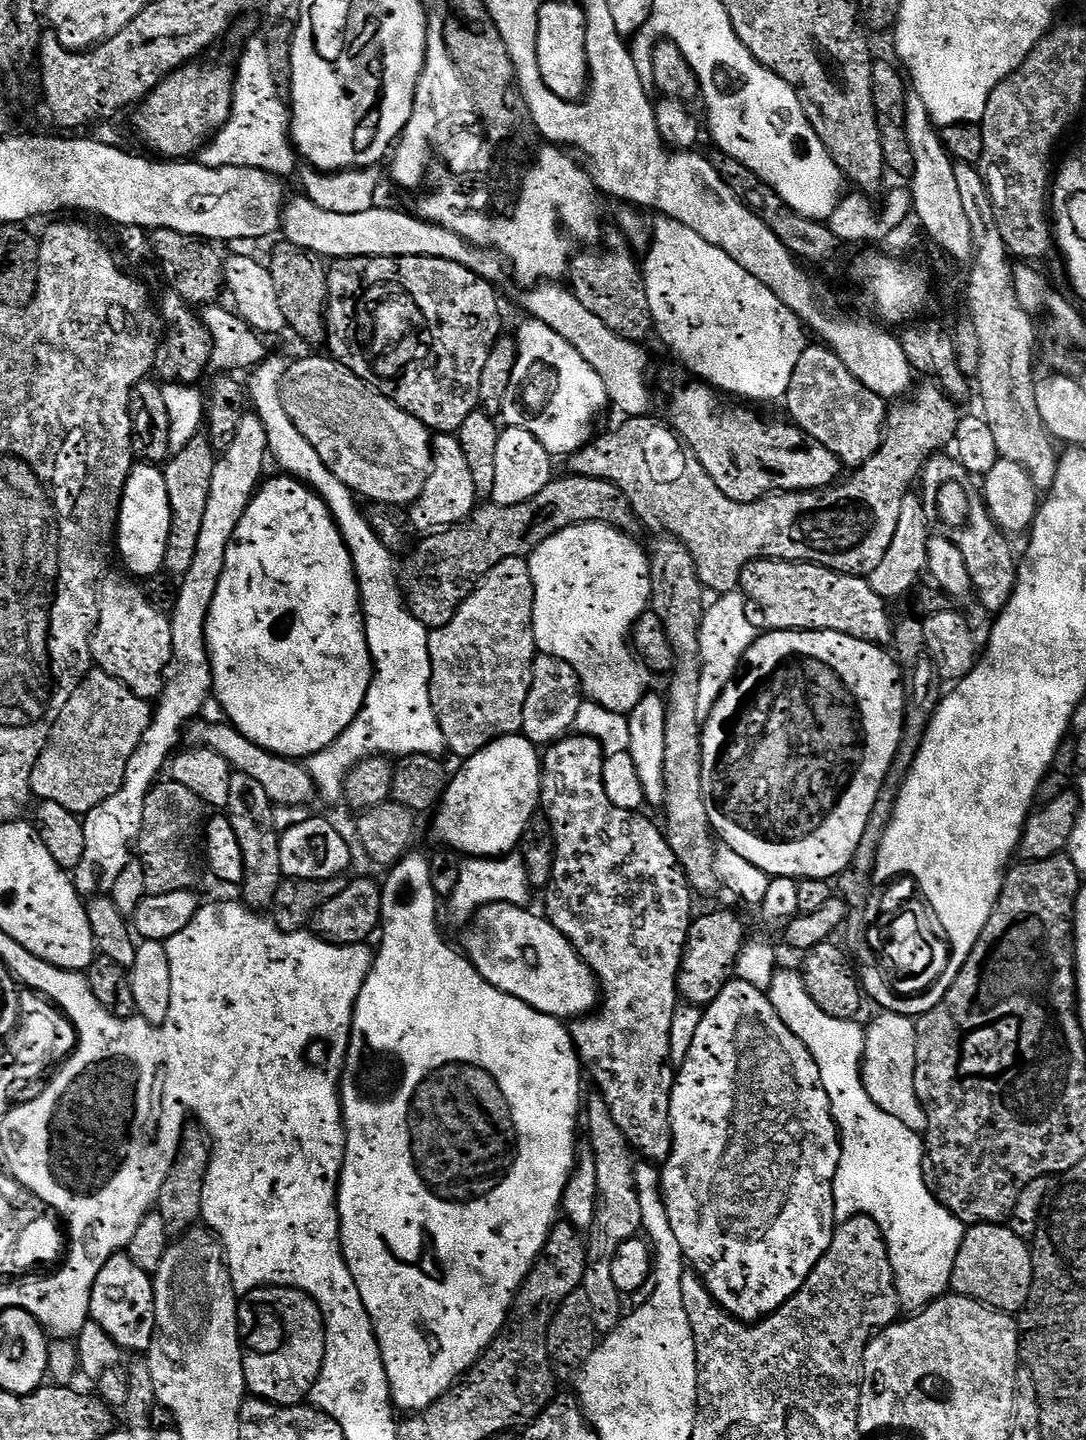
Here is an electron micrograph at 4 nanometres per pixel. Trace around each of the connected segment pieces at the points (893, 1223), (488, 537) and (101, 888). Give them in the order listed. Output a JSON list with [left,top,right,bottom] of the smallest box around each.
[[734,939,966,1314],[398,474,638,630],[74,414,269,897]]

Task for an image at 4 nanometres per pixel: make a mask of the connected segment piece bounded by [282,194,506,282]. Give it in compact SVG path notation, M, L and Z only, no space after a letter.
M298 194L293 200L291 197L285 203L282 217L282 236L287 243L302 246L307 252L316 252L321 258L327 258L332 262L346 258L362 258L363 256L373 256L374 258L421 256L422 258L446 258L450 262L458 262L469 268L474 274L478 274L483 280L493 282L499 281L499 276L506 272L505 261L499 252L487 248L477 248L476 245L463 240L458 234L454 234L449 228L438 222L423 219L416 214L411 216L410 213L399 212L396 208L375 206L360 214L338 214L324 210L321 206L316 206L304 194Z

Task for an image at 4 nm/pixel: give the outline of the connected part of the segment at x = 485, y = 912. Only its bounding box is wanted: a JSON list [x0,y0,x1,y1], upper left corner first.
[463,904,602,1022]

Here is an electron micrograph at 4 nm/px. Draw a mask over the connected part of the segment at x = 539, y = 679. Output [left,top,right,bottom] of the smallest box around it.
[522,654,582,746]

